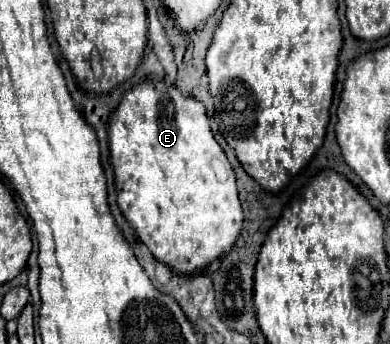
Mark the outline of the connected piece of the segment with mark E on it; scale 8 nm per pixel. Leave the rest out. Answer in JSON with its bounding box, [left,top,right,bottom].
[109,80,243,274]

